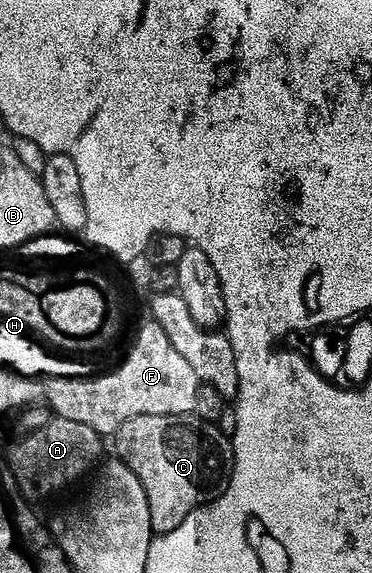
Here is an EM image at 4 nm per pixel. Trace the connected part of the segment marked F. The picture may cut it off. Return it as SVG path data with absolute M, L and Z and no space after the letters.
M147 322L142 329L138 332L138 337L135 340L132 340L132 347L135 349L134 359L130 361L130 364L127 364L126 368L122 369L122 372L118 376L109 377L101 383L91 385L86 389L83 386L81 379L74 380L64 380L61 381L60 388L62 392L58 392L54 397L51 398L51 404L56 407L53 408L57 415L60 415L70 422L80 422L84 426L88 426L92 430L96 430L98 435L103 438L113 437L120 430L120 426L124 426L124 422L132 422L132 418L140 418L141 416L188 416L191 415L196 406L196 394L198 393L198 379L196 378L196 370L192 370L192 366L188 366L188 362L184 362L184 358L180 358L180 354L176 354L176 346L172 346L172 342L168 342L168 334L164 334L164 330L158 324L153 322Z

